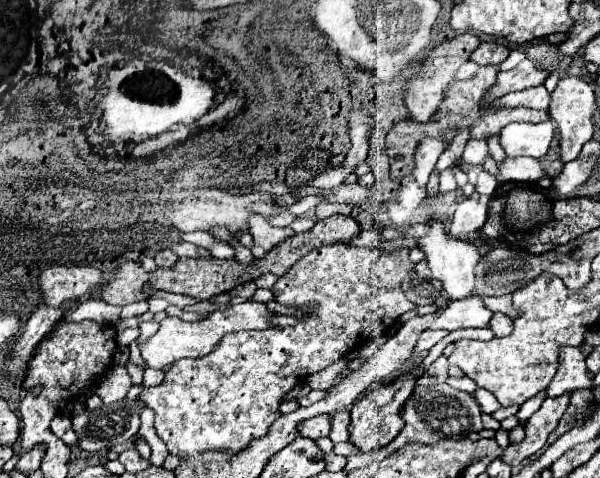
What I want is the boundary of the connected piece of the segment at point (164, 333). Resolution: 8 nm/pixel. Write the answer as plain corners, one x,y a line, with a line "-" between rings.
245,301
239,305
231,305
225,311
213,311
211,317
197,323
187,323
181,321
179,317
167,317
165,321
161,321
159,331
153,337
149,337
145,343
141,343
139,349
145,361
145,369
165,369
171,363
185,357
205,357
215,347
215,343
221,341
225,333
235,333
245,329
267,329
267,327
271,327
271,311
263,303

